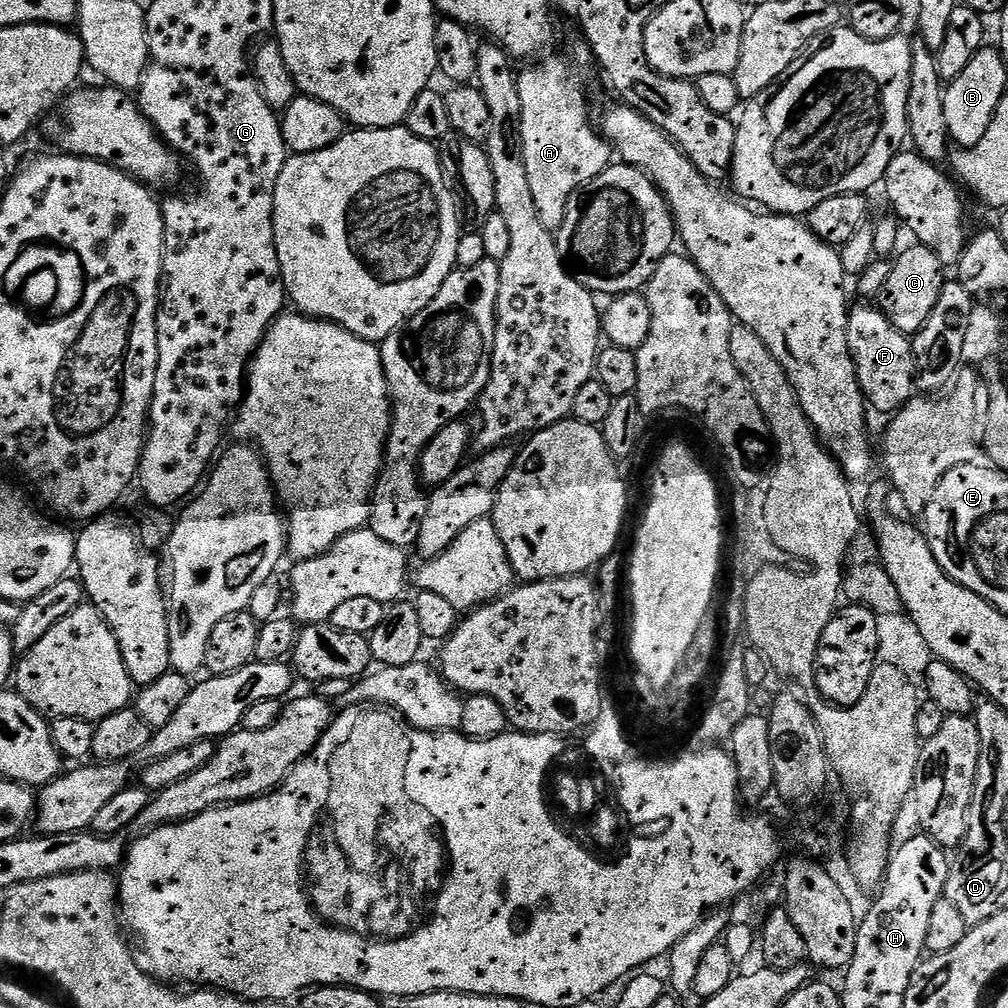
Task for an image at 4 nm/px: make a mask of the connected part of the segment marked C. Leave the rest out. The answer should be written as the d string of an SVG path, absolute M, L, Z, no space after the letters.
M916 242L913 245L913 248L905 247L892 260L890 278L886 278L886 286L882 286L878 297L880 311L898 331L905 334L915 334L922 330L922 326L926 326L926 318L930 318L938 302L938 294L946 283L945 269L940 259L923 244Z

